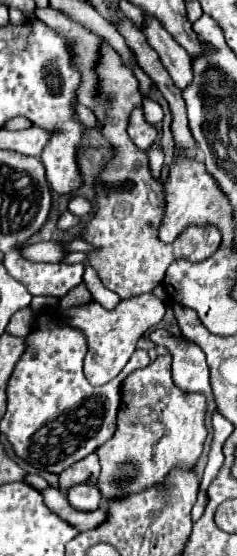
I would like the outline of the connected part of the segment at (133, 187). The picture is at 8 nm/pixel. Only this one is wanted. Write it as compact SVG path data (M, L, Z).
M103 46L103 58L97 66L101 92L113 98L113 108L107 112L107 124L101 126L107 140L115 146L117 156L107 164L97 182L97 202L99 210L89 220L85 230L85 240L97 246L97 252L89 252L89 266L93 266L105 288L117 292L121 298L139 296L151 292L163 282L165 270L177 258L187 258L201 262L209 258L221 242L217 228L191 226L187 228L175 244L163 244L157 236L161 216L163 216L163 182L153 180L149 174L149 158L145 152L135 148L127 136L129 114L135 108L141 108L141 94L137 88L137 78L129 68L121 64L119 54L111 46Z

